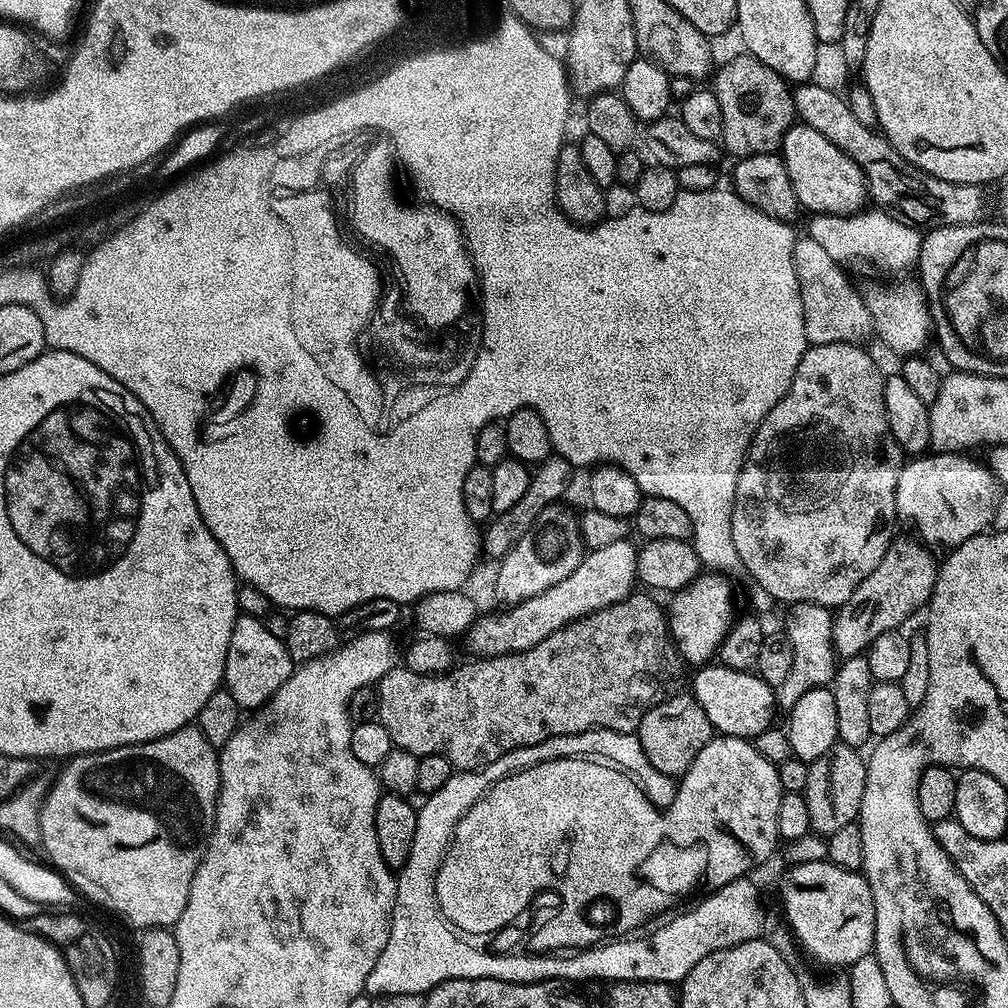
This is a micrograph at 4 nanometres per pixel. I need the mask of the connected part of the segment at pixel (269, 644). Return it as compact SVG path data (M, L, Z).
M237 615L234 630L230 630L230 646L226 650L223 687L234 694L241 709L260 708L275 697L276 691L292 677L294 661L288 647L270 634L265 621L258 616Z

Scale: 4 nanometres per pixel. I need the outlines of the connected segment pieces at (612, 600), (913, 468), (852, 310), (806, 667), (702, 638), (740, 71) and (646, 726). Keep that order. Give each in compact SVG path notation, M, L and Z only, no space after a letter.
M631 539L613 542L610 546L591 549L580 561L580 565L570 574L570 578L562 578L550 590L542 590L542 594L534 594L534 598L526 598L521 604L515 604L500 610L497 616L481 615L467 633L466 640L480 658L505 656L508 652L530 650L530 646L538 646L542 638L550 638L558 630L584 616L594 614L606 606L614 606L632 595L638 584L636 573L637 545Z
M959 452L921 454L909 459L900 469L896 487L897 517L916 528L915 535L929 549L957 548L962 542L981 535L994 518L1002 489L983 463L975 464L966 457Z
M807 234L797 239L794 248L794 270L798 274L798 286L802 294L802 310L806 322L806 338L809 345L865 343L868 335L873 335L874 321L869 301L860 297L858 289L852 285L845 269L814 238Z
M802 601L787 609L788 617L782 625L783 631L790 638L790 646L794 646L794 666L790 666L790 674L775 688L777 709L787 710L806 694L806 690L823 688L831 685L832 676L838 667L838 657L832 646L833 613L820 604Z
M701 574L693 584L671 597L668 629L672 631L672 639L680 649L680 655L689 665L703 666L717 655L720 642L733 619L732 588L724 580L727 579L720 574Z
M747 54L736 56L714 72L716 81L710 84L722 106L722 148L732 158L754 154L779 153L784 136L797 123L796 107L789 81L784 80L770 66Z
M691 694L671 696L669 700L663 700L658 706L646 710L634 734L642 742L642 750L646 750L646 758L650 758L650 763L657 770L662 770L662 774L673 778L679 778L686 770L690 770L702 746L714 739L714 729L710 718L706 718L706 710L698 706L695 696Z

